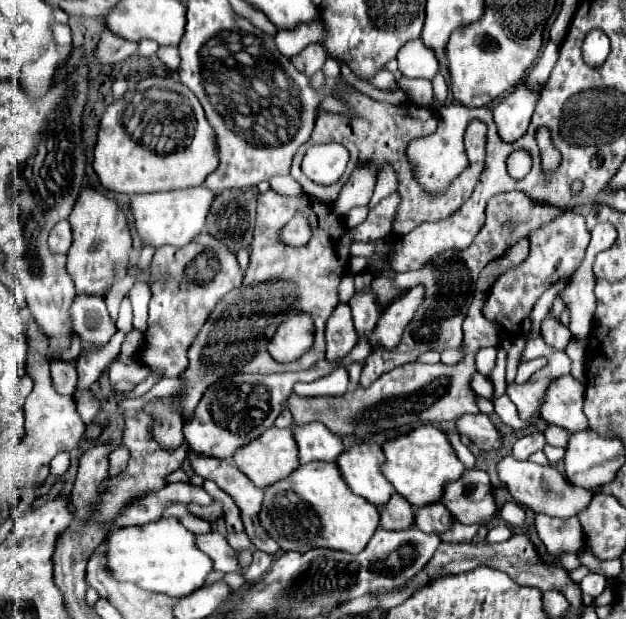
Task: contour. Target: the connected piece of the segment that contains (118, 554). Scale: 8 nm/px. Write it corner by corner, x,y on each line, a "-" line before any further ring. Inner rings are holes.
173,517
109,533
109,569
117,581
135,583
151,593
183,597
199,589
213,571
213,561
195,545
195,535

